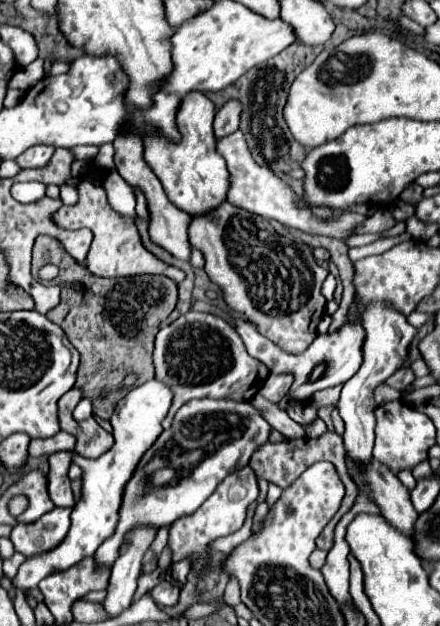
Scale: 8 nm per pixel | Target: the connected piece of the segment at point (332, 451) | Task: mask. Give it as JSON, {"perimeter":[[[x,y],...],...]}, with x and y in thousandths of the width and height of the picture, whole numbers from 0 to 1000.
{"perimeter":[[[739,690],[739,693],[725,696],[725,700],[648,703],[648,706],[639,706],[639,709],[616,709],[616,706],[607,706],[607,709],[598,709],[598,712],[589,712],[589,716],[580,719],[580,728],[570,728],[570,735],[566,735],[566,744],[580,751],[580,757],[584,757],[589,764],[598,764],[598,767],[607,767],[607,770],[616,770],[616,773],[630,773],[634,780],[657,780],[657,776],[666,773],[666,767],[675,767],[711,738],[743,735],[743,738],[757,738],[757,741],[761,741],[766,757],[775,760],[775,770],[784,773],[789,786],[784,786],[784,796],[780,796],[780,802],[775,802],[770,818],[757,824],[757,831],[752,831],[752,834],[734,843],[734,850],[720,856],[720,875],[730,875],[730,879],[752,879],[761,837],[775,831],[775,824],[780,824],[784,818],[793,818],[793,815],[802,812],[807,796],[811,796],[811,776],[807,776],[807,770],[793,764],[780,732],[784,732],[780,700],[766,696],[761,690]]]}

